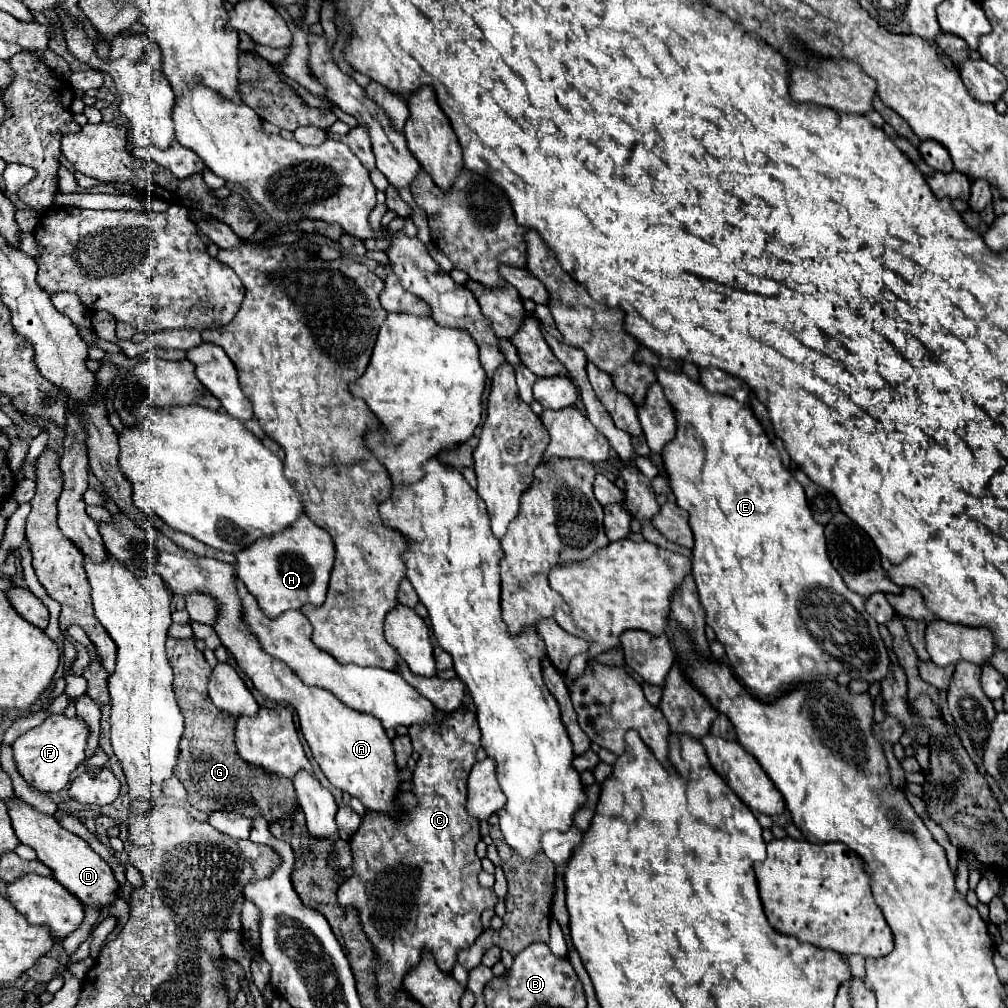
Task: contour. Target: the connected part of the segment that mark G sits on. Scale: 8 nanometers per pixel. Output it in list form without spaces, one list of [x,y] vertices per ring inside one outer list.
[[[168,637],[166,641],[166,653],[174,669],[176,703],[184,715],[184,733],[178,745],[180,753],[174,767],[174,777],[178,777],[188,791],[188,803],[208,815],[218,809],[226,809],[242,813],[250,819],[256,815],[262,815],[268,821],[288,817],[296,809],[296,793],[292,781],[280,775],[272,775],[262,767],[240,759],[234,745],[234,717],[220,711],[210,701],[206,685],[212,667],[206,663],[202,651],[196,649],[194,641],[194,637]]]

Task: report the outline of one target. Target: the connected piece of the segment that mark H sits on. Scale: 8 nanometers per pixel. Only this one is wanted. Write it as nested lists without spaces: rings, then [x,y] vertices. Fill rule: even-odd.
[[[302,515],[292,527],[258,539],[244,551],[238,551],[236,559],[236,575],[256,597],[260,609],[274,619],[288,609],[300,609],[304,603],[324,603],[330,571],[334,567],[334,543],[322,527]]]

